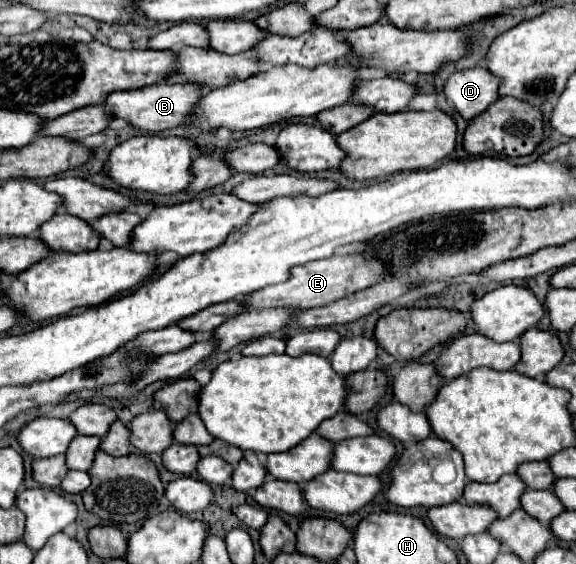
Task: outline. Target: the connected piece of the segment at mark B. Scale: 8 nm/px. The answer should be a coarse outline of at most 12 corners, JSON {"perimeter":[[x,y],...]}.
{"perimeter":[[154,83],[114,91],[114,119],[158,133],[178,127],[200,97],[198,85]]}

